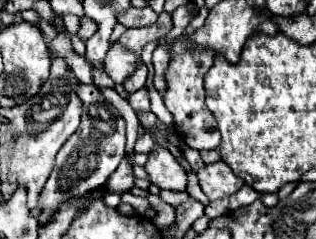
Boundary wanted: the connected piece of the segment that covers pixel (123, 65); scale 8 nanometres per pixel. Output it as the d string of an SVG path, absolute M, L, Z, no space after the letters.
M114 43L108 49L102 63L104 63L104 71L108 73L108 77L112 77L112 81L118 83L118 85L122 85L136 69L134 53L130 49L126 49L124 45L120 45L120 43Z

